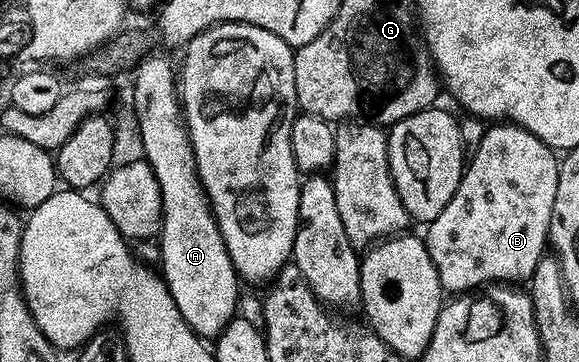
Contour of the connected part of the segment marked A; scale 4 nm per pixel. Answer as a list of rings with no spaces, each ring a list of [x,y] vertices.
[[[147,57],[135,66],[132,101],[140,105],[142,157],[157,177],[164,208],[158,234],[158,261],[164,264],[162,276],[174,303],[178,303],[178,311],[182,311],[182,319],[186,319],[188,326],[202,339],[215,339],[237,316],[242,281],[226,251],[212,205],[196,170],[177,74],[166,58]]]

